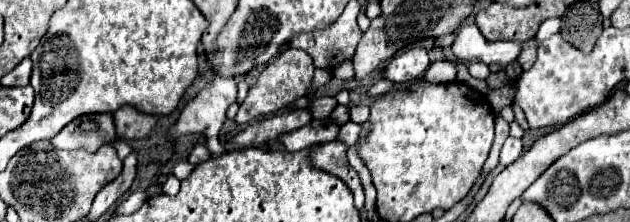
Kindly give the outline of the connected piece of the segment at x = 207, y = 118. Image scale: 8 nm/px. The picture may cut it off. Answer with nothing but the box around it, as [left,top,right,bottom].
[171,74,249,138]

